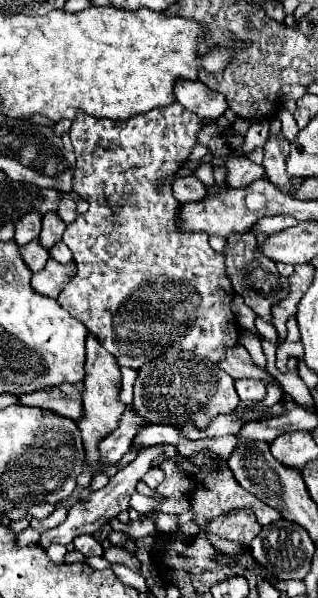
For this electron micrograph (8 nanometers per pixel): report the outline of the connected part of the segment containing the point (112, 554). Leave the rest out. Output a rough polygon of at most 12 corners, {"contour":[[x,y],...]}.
{"contour":[[115,545],[103,555],[109,563],[121,563],[140,571],[140,561]]}

